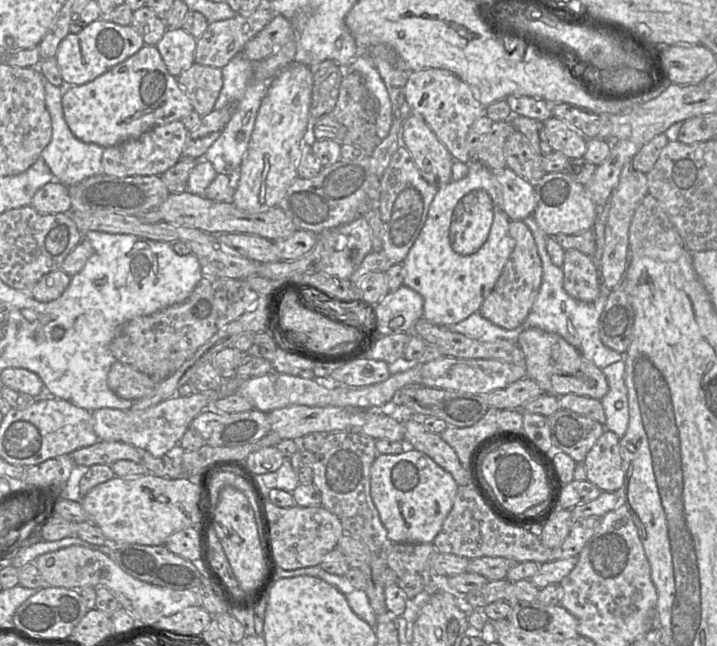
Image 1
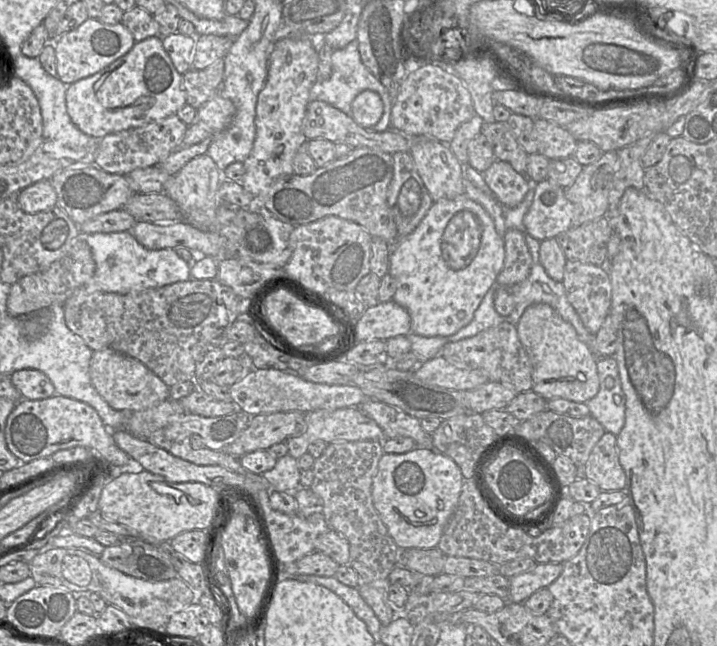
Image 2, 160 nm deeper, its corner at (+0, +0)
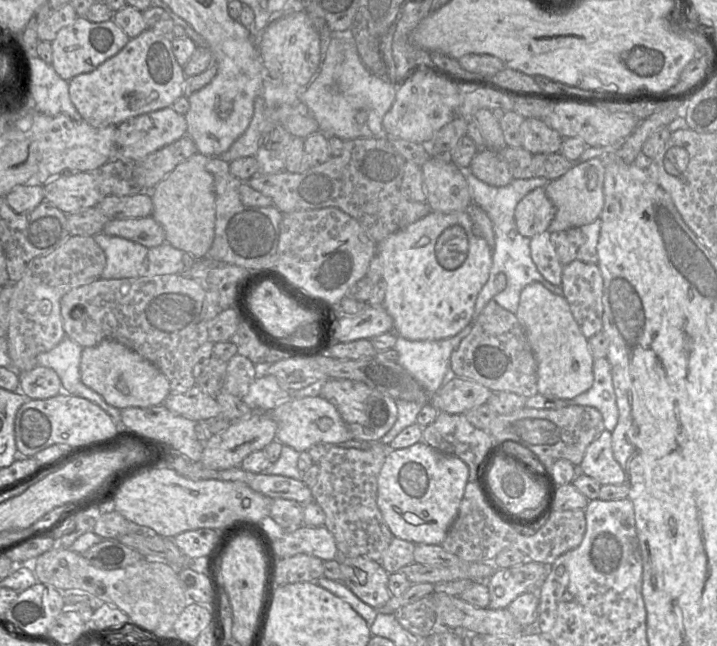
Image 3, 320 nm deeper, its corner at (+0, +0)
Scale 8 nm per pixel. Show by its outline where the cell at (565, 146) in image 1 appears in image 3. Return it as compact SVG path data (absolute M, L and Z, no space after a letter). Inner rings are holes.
M525 118L521 124L522 147L531 154L560 153L564 138L542 119Z

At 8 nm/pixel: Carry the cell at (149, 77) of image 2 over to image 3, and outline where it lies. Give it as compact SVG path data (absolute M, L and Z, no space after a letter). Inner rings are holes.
M147 29L132 38L116 55L91 72L69 81L69 96L82 120L96 128L119 125L146 113L171 107L183 96L185 74L172 52L171 36Z

